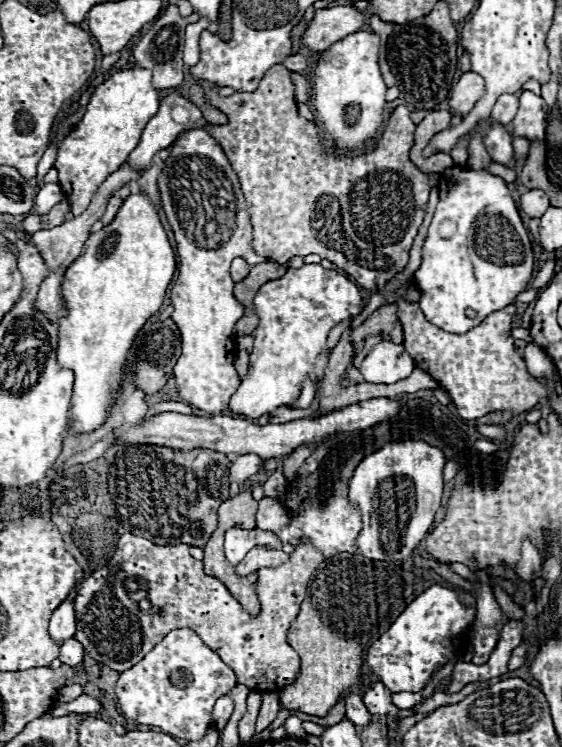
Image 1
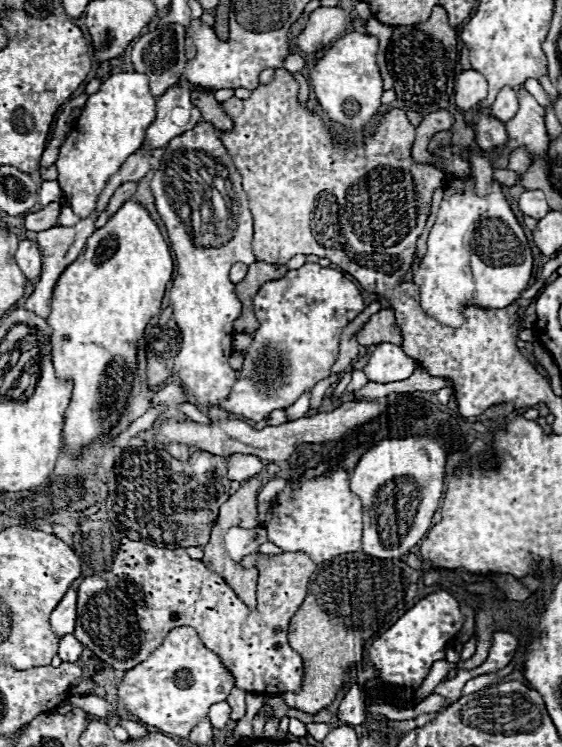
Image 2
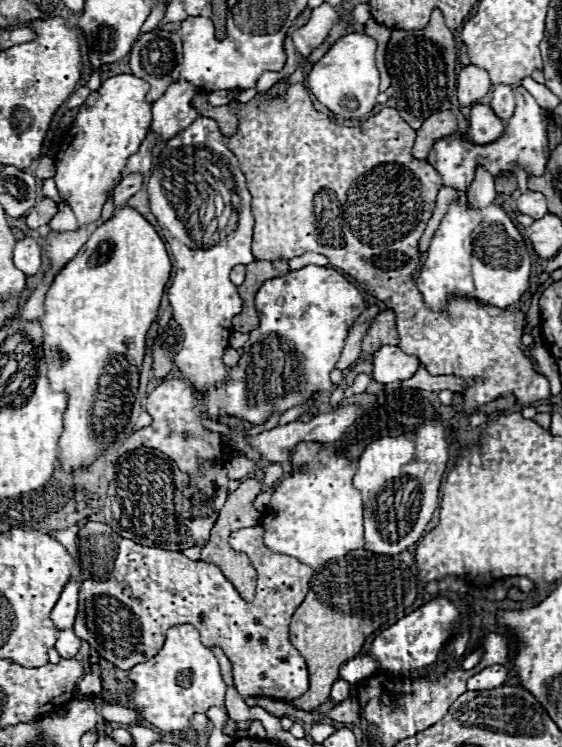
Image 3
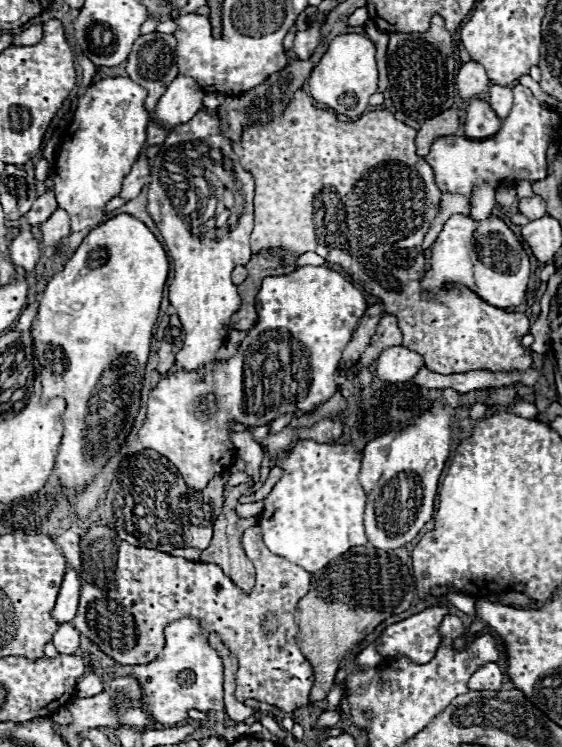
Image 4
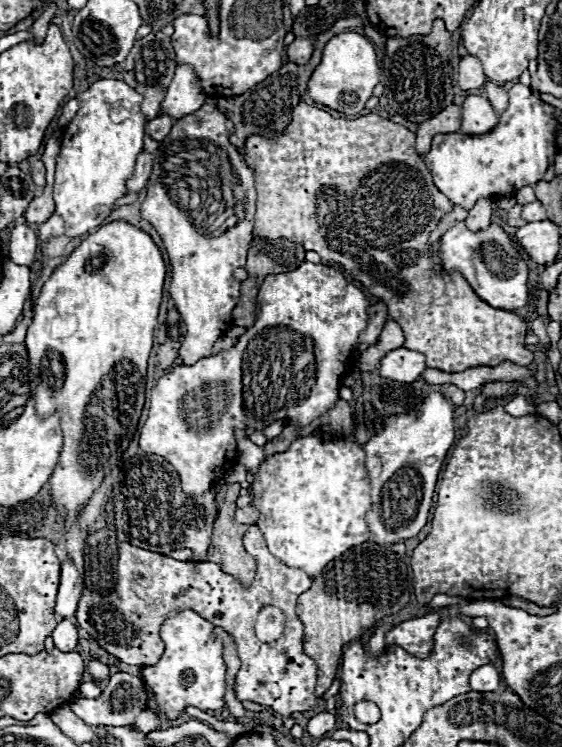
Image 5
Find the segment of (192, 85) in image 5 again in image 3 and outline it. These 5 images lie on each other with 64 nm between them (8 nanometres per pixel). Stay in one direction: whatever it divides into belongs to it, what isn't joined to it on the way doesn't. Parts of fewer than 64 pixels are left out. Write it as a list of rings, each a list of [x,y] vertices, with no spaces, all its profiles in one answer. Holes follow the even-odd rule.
[[[186,80],[174,82],[160,100],[152,104],[152,126],[150,132],[158,136],[160,142],[168,142],[172,136],[188,128],[192,120],[196,120],[198,112],[192,106],[192,98],[198,94],[198,88],[192,86]],[[178,114],[184,114],[182,120],[178,120]]]

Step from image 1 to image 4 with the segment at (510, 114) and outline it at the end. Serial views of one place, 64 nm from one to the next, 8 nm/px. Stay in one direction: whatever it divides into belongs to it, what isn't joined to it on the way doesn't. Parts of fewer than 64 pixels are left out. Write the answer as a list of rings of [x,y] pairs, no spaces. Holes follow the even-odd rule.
[[[494,84],[494,86],[490,88],[490,106],[492,106],[492,110],[494,110],[500,118],[508,116],[508,112],[512,110],[512,100],[514,100],[512,88],[508,88],[508,86],[498,86],[498,84]]]

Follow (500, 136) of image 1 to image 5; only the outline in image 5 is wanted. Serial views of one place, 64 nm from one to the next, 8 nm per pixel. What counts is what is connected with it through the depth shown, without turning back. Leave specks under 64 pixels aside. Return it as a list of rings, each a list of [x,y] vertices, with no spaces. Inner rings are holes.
[[[470,94],[462,106],[462,132],[464,134],[486,134],[498,124],[498,114],[486,98]]]

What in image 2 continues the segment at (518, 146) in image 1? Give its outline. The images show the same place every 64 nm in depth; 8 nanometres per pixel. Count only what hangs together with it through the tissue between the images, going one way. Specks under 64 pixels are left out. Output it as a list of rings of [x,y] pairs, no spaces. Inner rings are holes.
[[[522,146],[522,148],[516,148],[512,154],[510,154],[510,162],[508,162],[508,168],[518,172],[520,176],[526,172],[526,168],[530,166],[530,154],[528,150]]]

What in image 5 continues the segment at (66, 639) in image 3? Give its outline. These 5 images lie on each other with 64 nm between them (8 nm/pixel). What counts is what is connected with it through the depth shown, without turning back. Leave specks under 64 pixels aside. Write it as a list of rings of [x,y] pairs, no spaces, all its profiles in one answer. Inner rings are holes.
[[[62,620],[52,632],[52,638],[56,648],[60,648],[62,652],[72,652],[76,650],[76,644],[78,644],[78,630],[72,620]]]

